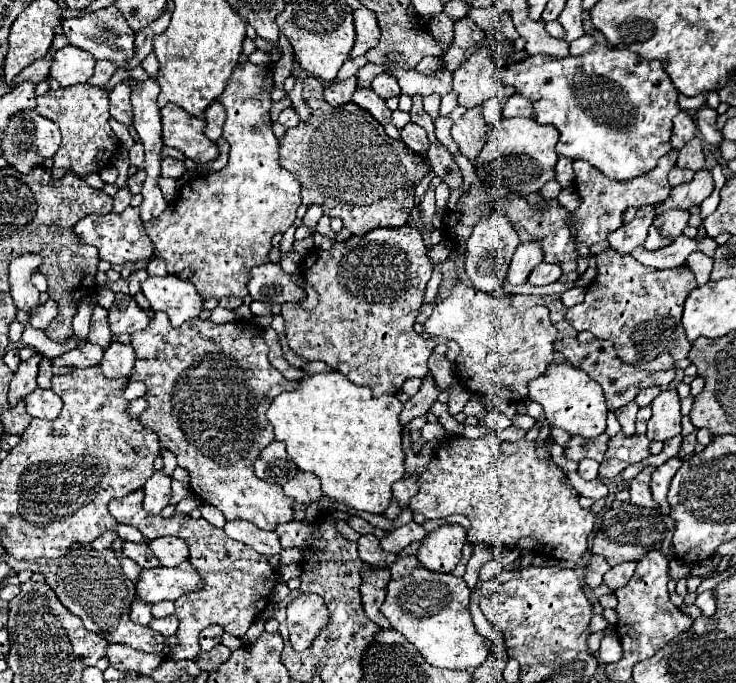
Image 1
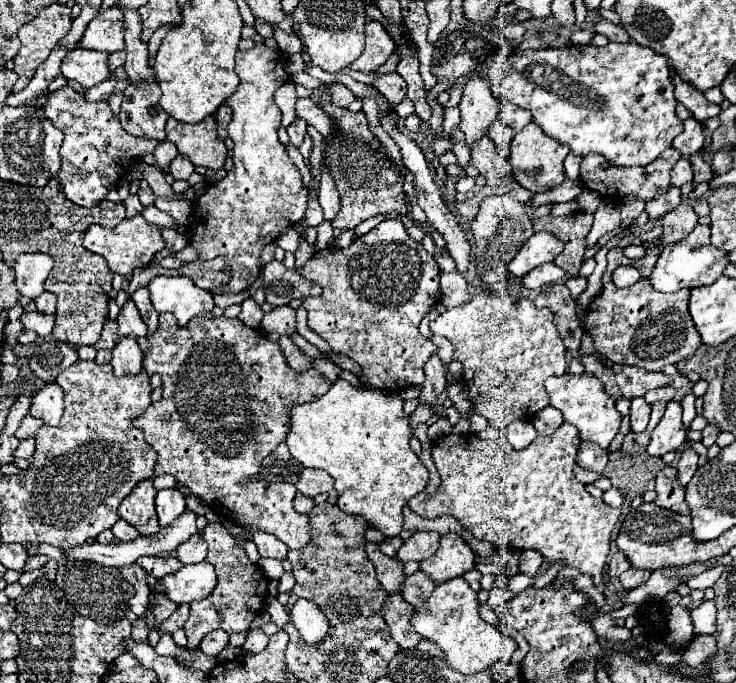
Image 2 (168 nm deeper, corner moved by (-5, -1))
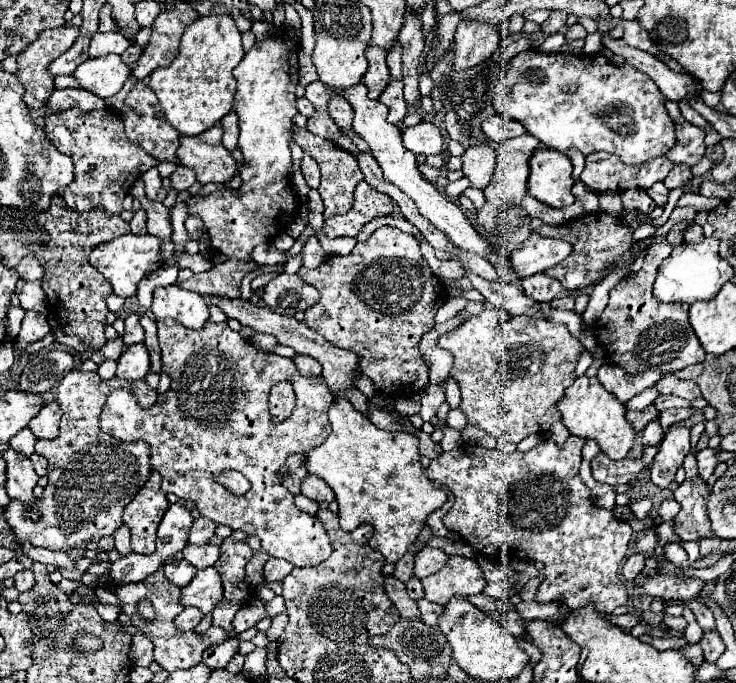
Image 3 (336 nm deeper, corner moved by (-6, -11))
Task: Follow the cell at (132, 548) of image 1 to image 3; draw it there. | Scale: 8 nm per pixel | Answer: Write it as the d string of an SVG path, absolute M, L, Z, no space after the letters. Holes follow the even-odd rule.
M181 560L181 562L169 562L163 566L163 572L165 572L165 578L175 584L175 586L185 586L191 582L191 578L195 576L195 568L189 566L187 560Z

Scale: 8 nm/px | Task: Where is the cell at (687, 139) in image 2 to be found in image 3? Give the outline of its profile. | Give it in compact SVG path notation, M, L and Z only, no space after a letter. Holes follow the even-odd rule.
M681 120L675 124L677 130L677 144L673 150L667 152L667 158L675 164L687 164L695 166L705 156L705 132L687 120Z

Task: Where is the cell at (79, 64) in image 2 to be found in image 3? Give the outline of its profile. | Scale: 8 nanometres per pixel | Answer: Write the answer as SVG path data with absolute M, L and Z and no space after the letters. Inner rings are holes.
M109 54L101 58L89 58L77 66L73 78L79 82L81 88L93 92L99 98L109 98L117 94L125 80L129 78L131 68L123 64L121 56Z

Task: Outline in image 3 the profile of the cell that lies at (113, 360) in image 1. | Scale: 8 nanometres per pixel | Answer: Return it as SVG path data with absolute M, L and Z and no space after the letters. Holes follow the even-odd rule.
M143 344L127 346L125 352L121 354L121 358L117 360L117 364L119 364L117 378L127 380L127 382L135 382L135 380L145 378L145 374L149 372L147 348Z

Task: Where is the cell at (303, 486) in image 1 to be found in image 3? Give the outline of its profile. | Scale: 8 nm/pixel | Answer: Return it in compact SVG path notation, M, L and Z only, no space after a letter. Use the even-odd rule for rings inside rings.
M307 476L301 482L301 494L315 500L315 502L333 502L335 500L333 490L323 480L319 480L317 476Z

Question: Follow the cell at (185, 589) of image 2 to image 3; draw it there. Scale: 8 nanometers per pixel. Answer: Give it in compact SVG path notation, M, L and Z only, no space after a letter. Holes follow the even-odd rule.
M205 568L195 574L195 578L181 588L179 602L183 606L195 606L203 614L209 614L215 604L221 600L223 588L221 588L221 578L215 568Z

